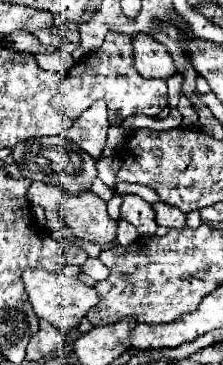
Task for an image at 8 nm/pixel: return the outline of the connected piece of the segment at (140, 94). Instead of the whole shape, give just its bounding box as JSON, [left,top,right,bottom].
[52,31,168,125]

